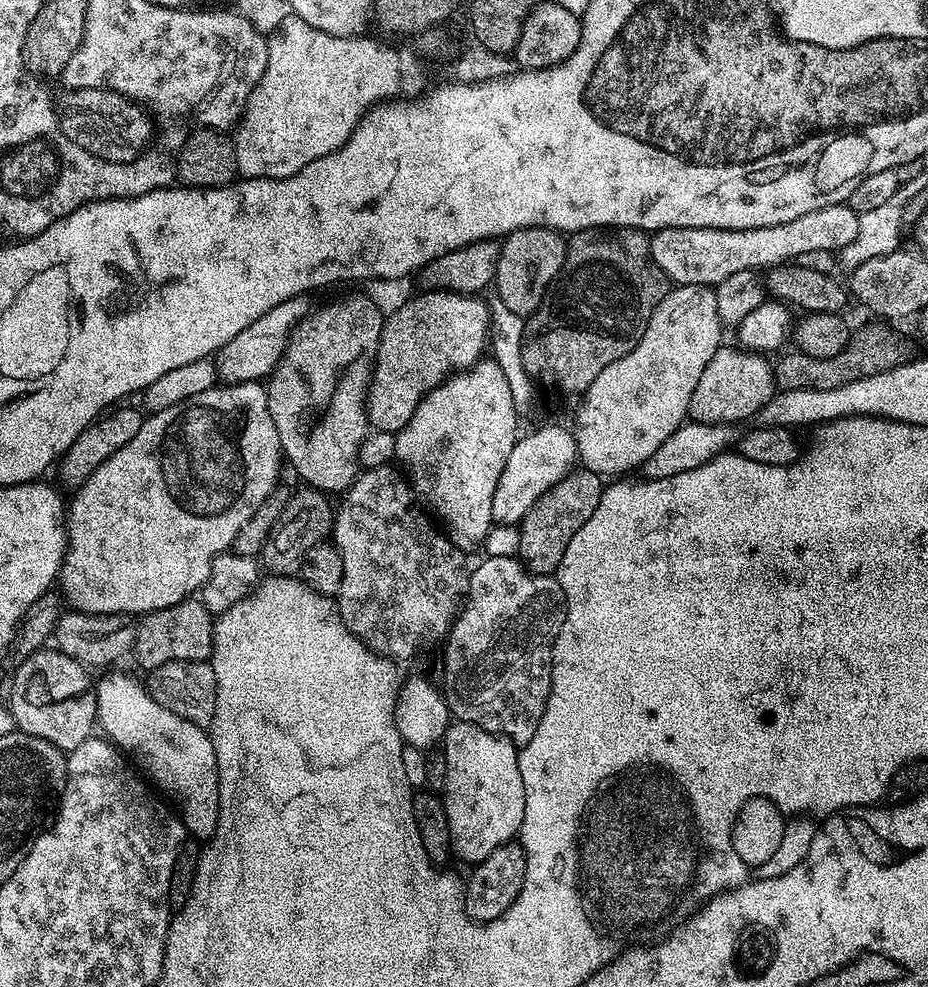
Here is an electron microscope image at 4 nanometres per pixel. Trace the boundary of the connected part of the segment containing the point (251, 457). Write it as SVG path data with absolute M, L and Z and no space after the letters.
M260 382L245 384L229 384L206 390L202 394L194 394L186 402L178 406L170 406L170 410L153 412L142 422L138 434L118 450L118 454L110 454L84 485L75 489L76 496L66 508L66 551L64 564L60 567L58 588L62 600L69 609L77 612L89 612L95 616L106 614L147 614L163 608L174 606L178 602L189 599L204 587L206 578L210 578L210 566L214 566L214 558L229 551L242 526L254 515L254 510L266 502L266 498L278 487L282 453L278 442L278 430L274 430L274 418L270 418L268 393Z

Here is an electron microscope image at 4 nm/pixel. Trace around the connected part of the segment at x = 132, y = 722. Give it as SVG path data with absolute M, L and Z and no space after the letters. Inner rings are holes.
M112 676L108 684L98 688L98 720L102 728L104 724L103 735L121 752L131 757L135 767L169 801L177 800L180 803L179 811L182 813L185 829L201 842L211 838L218 826L218 762L214 758L211 735L194 722L186 722L178 718L178 714L166 710L166 706L158 703L141 681L139 684L138 681L131 680L128 676Z

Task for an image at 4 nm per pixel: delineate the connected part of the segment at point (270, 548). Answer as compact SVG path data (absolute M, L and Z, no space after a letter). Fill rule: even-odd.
M300 486L289 495L286 510L274 526L262 553L262 564L274 576L296 576L303 569L307 552L323 545L334 532L334 504L329 497L316 488Z

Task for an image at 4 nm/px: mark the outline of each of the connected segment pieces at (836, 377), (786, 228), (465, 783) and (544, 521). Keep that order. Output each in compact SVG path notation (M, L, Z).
M872 322L865 328L851 333L848 345L834 358L810 358L799 350L785 351L780 361L775 361L774 375L776 387L780 390L798 390L813 388L814 390L834 390L838 386L846 386L846 382L854 382L863 376L878 374L890 370L894 366L905 363L904 344L900 336L892 332L893 325L888 322Z
M843 203L822 206L822 210L810 210L810 214L802 214L802 218L794 218L778 226L750 230L663 228L660 232L651 233L652 261L667 274L673 285L715 286L730 278L730 274L767 270L775 264L799 261L800 256L810 254L810 250L839 253L854 242L859 221L860 213Z
M465 720L449 723L442 739L446 762L446 786L442 793L450 826L452 851L468 866L481 864L498 846L519 833L526 810L522 770L518 770L518 748L512 741Z
M582 466L573 467L563 478L524 515L518 525L520 542L518 556L524 567L537 576L550 576L559 573L562 554L566 554L566 546L570 546L570 538L578 534L578 530L598 510L600 499L606 487L605 481L598 474L586 470Z

